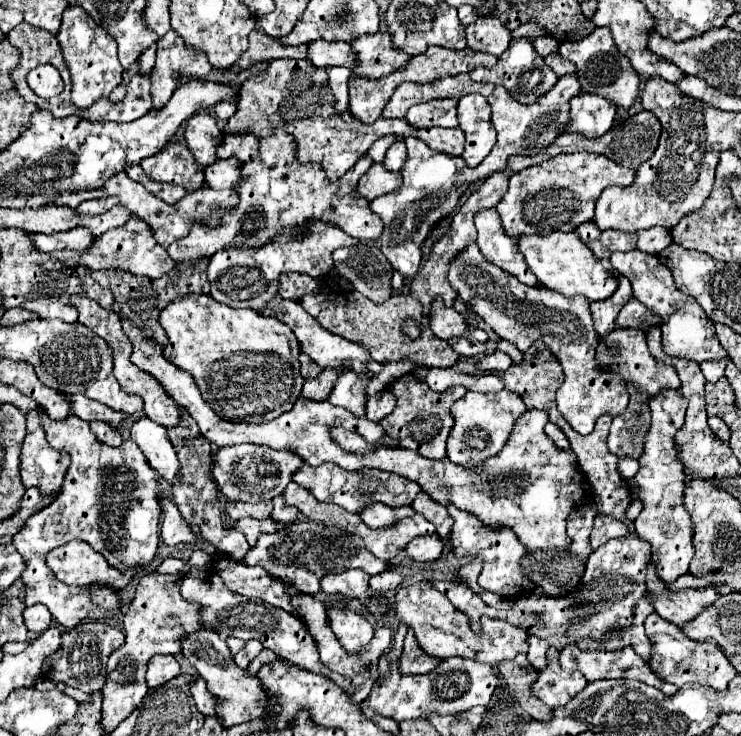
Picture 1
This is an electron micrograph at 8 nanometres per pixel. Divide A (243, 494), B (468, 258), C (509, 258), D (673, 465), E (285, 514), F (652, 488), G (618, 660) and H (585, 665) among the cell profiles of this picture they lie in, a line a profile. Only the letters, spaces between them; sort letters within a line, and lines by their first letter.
A
B
C
D F
E
G H

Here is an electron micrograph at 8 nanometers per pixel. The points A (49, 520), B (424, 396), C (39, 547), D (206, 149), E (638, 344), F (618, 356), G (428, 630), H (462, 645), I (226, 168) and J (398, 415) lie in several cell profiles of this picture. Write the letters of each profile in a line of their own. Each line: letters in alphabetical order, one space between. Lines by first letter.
A C
B J
D
E F
G H
I

